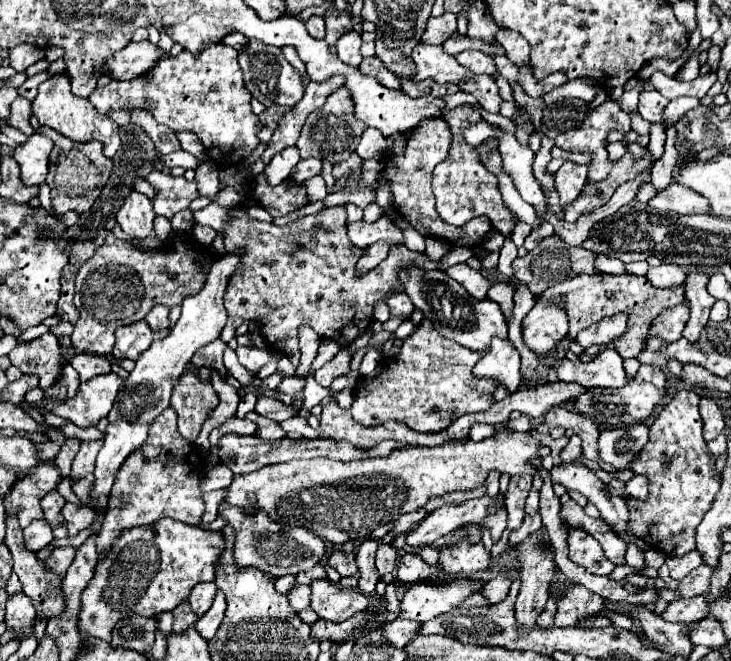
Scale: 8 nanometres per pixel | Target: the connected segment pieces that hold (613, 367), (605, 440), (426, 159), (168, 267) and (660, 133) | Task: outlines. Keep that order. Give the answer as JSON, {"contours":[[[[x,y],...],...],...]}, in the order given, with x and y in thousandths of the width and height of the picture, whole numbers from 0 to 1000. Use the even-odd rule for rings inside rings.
{"contours":[[[[824,530],[813,548],[769,545],[763,569],[772,578],[791,578],[804,587],[834,587],[859,578],[851,557],[851,542],[840,530]]],[[[867,641],[856,648],[826,651],[821,657],[821,693],[843,708],[865,699],[886,669],[886,644]]],[[[588,179],[575,185],[572,194],[564,197],[564,206],[555,218],[553,233],[536,236],[534,245],[525,251],[520,269],[531,269],[539,293],[539,315],[547,321],[553,333],[558,333],[577,357],[594,357],[594,360],[607,360],[616,369],[632,369],[632,375],[651,375],[662,366],[668,351],[673,348],[673,339],[665,327],[648,330],[648,336],[637,336],[635,342],[624,345],[610,339],[599,321],[594,318],[594,293],[591,293],[591,257],[596,248],[602,248],[613,227],[616,227],[616,194],[605,179]]],[[[150,351],[145,369],[134,375],[131,387],[123,390],[104,418],[101,463],[109,481],[96,508],[98,523],[109,533],[150,539],[156,523],[156,499],[161,493],[175,493],[194,484],[213,460],[235,466],[246,463],[252,451],[271,445],[279,433],[287,396],[290,390],[285,378],[254,354],[238,357],[224,381],[205,384],[159,363]]],[[[889,188],[889,218],[886,227],[892,230],[892,242],[900,242],[908,233],[908,194],[903,188]]]]}

